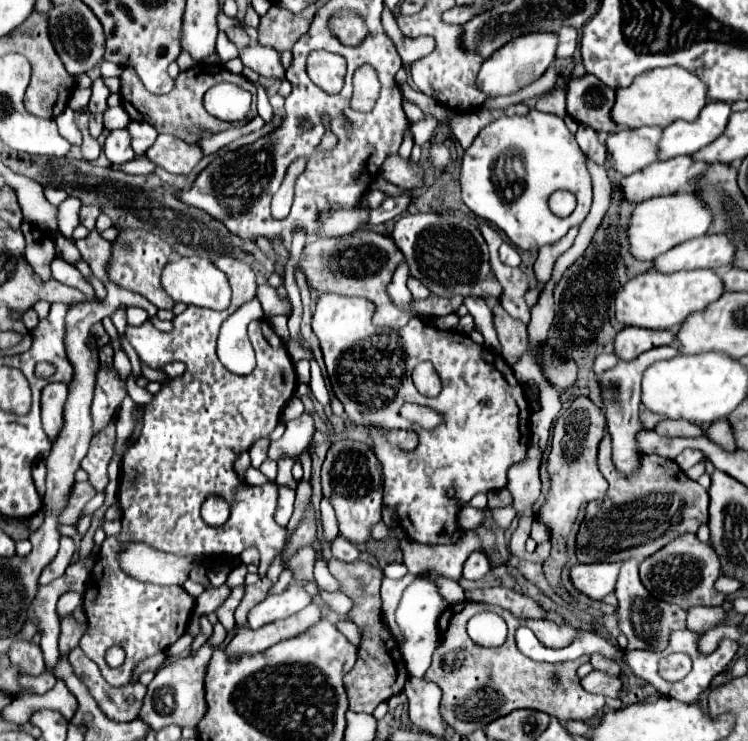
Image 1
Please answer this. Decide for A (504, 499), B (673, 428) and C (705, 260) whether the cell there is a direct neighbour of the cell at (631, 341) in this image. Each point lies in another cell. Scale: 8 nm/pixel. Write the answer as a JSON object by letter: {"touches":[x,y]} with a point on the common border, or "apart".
{"A":"apart","B":"apart","C":"apart"}

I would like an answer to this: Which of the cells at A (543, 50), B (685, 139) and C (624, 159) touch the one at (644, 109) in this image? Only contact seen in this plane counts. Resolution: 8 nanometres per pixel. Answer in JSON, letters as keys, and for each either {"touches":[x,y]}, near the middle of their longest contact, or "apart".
{"A":"apart","B":{"touches":[686,120]},"C":{"touches":[640,127]}}

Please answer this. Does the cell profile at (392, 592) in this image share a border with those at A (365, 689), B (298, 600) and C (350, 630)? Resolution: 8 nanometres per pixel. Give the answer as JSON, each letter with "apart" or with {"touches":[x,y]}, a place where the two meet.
{"A":{"touches":[382,616]},"B":"apart","C":"apart"}

